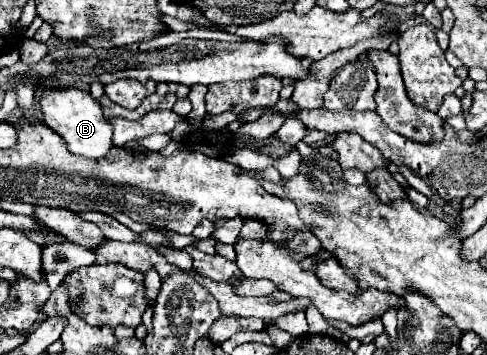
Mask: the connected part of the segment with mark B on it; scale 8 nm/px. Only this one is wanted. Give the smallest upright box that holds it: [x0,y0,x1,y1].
[41,87,113,159]

